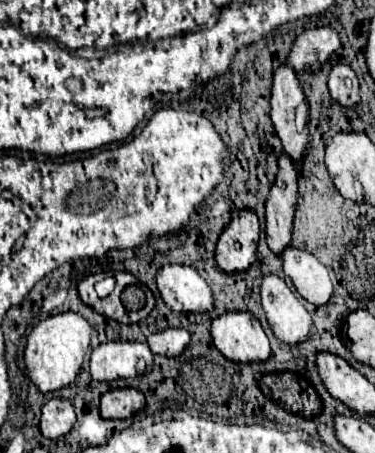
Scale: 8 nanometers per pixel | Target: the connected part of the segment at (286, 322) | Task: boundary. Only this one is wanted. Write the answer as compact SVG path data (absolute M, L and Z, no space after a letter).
M265 275L261 281L261 305L273 329L273 335L283 343L299 343L311 333L311 317L303 303L291 293L285 281L277 275Z

